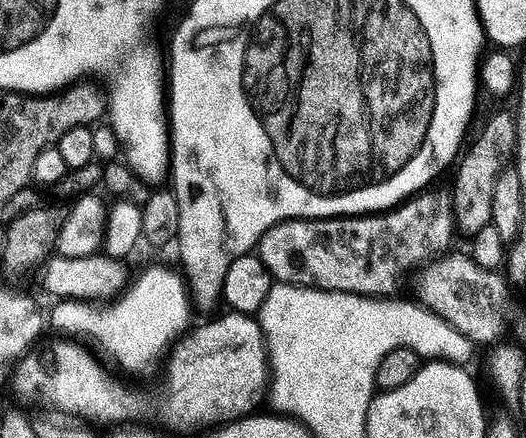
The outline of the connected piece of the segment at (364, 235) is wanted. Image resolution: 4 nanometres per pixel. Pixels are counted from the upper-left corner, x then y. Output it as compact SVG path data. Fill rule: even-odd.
M429 189L411 199L406 199L392 211L375 215L338 217L335 219L288 219L270 229L262 237L256 256L263 261L277 283L289 283L293 287L311 287L314 291L334 291L348 295L368 295L375 299L387 299L398 294L401 282L426 265L450 254L453 235L457 231L457 219L453 216L453 196L448 190Z

